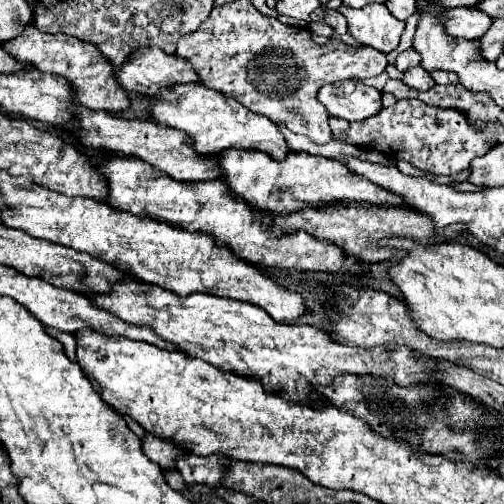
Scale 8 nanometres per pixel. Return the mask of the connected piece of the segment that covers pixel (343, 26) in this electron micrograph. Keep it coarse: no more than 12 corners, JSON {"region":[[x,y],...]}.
{"region":[[325,9],[323,23],[347,33],[347,21],[337,9]]}

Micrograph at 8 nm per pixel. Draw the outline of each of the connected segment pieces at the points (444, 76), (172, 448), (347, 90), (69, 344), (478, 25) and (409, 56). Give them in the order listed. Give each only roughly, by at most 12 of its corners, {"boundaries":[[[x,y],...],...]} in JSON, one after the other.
{"boundaries":[[[431,71],[435,83],[453,85],[459,77],[451,71]],[[143,437],[143,453],[163,469],[175,469],[181,447]],[[355,79],[323,85],[329,115],[363,121],[381,111],[381,91]],[[45,327],[50,336],[62,343],[65,354],[76,361],[76,341],[71,333]],[[455,7],[441,13],[451,37],[479,39],[491,17],[479,9]],[[413,49],[403,51],[395,61],[399,71],[419,65],[419,55]]]}

